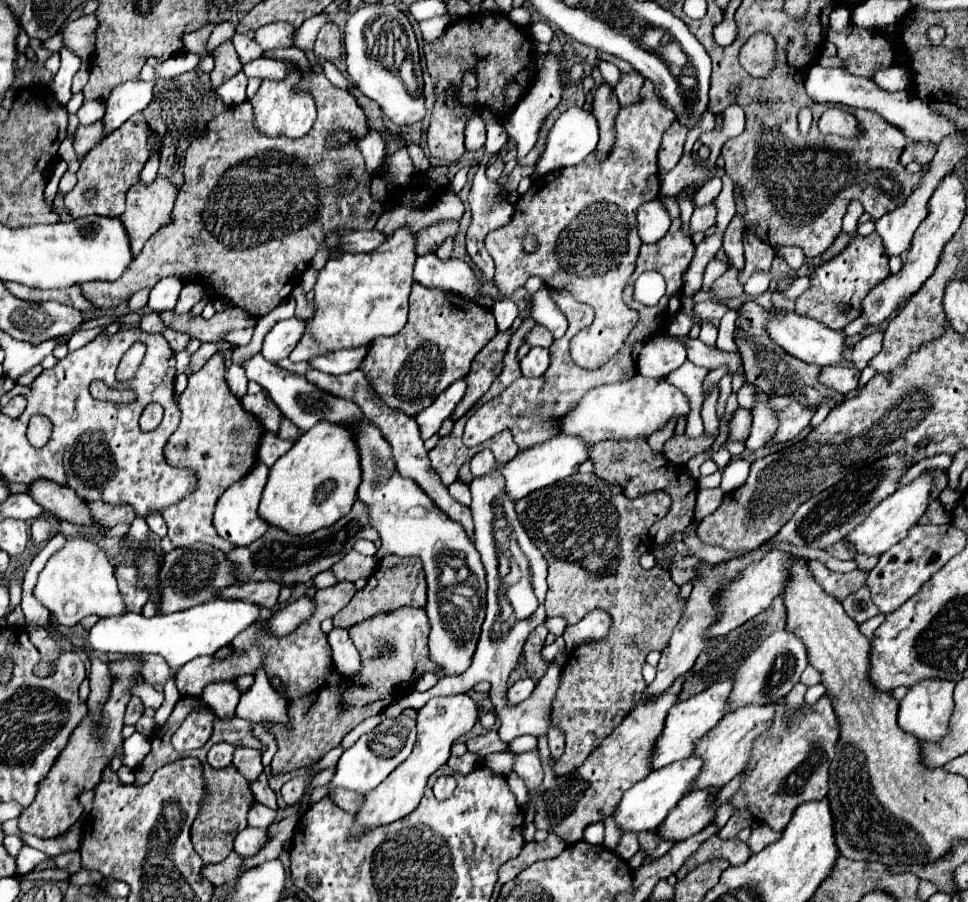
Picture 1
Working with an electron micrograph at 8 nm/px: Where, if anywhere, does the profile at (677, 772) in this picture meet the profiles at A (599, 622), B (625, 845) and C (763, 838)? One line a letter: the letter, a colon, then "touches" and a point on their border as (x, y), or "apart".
A: apart
B: touches (631, 830)
C: apart

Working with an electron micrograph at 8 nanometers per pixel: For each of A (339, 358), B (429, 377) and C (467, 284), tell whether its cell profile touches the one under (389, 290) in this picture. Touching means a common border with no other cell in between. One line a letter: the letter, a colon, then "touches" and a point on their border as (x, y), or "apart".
A: touches (339, 350)
B: touches (403, 325)
C: touches (412, 269)

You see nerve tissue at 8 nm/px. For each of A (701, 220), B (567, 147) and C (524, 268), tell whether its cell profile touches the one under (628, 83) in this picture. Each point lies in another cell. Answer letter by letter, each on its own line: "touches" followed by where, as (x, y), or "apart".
A: apart
B: apart
C: touches (640, 97)

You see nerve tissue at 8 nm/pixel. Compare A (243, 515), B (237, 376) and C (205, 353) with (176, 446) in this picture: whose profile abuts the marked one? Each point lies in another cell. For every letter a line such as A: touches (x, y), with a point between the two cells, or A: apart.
A: touches (217, 501)
B: touches (225, 378)
C: touches (203, 365)

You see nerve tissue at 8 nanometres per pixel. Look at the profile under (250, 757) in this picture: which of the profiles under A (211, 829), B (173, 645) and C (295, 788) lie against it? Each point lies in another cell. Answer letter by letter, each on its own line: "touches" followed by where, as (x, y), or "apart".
A: touches (240, 772)
B: apart
C: apart

